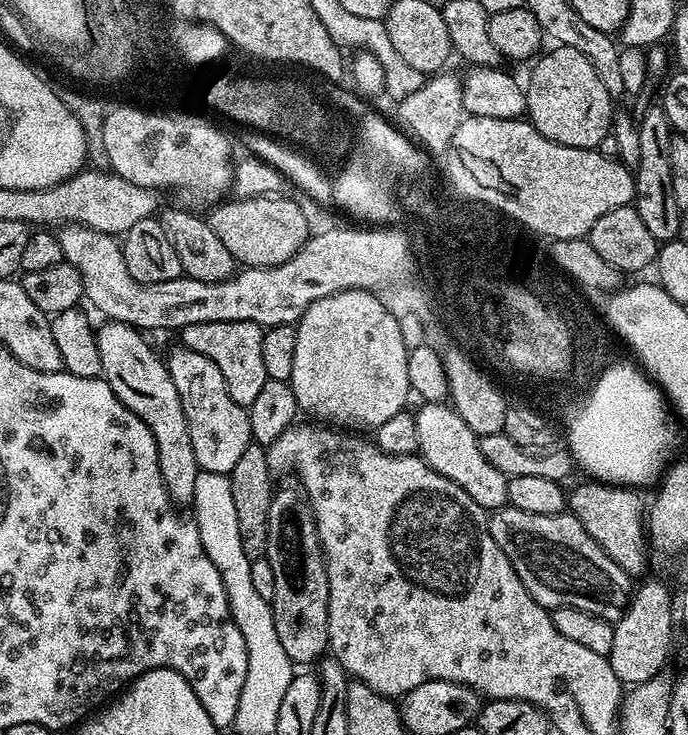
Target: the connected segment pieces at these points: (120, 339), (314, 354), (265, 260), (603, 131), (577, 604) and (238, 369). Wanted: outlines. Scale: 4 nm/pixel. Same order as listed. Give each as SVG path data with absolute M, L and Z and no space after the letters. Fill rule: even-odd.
M108 320L96 328L98 354L102 358L102 379L123 404L154 434L158 446L158 464L162 482L168 495L177 505L191 505L194 482L198 482L201 472L198 458L194 458L194 446L190 442L190 426L186 426L186 414L182 410L182 398L170 378L167 363L159 356L137 329L117 320ZM141 336L141 337L140 337Z
M342 290L326 298L318 298L304 311L304 317L295 325L294 370L291 385L296 407L309 412L317 421L344 430L376 430L405 407L410 397L408 386L408 354L403 344L397 313L392 313L374 292Z
M287 195L245 196L233 199L233 204L220 202L207 213L210 230L218 234L222 246L230 250L237 265L244 268L269 268L278 266L294 254L308 241L308 216L296 200L287 200Z
M563 46L553 49L535 61L537 64L526 79L527 119L542 135L562 146L599 149L612 126L614 97L602 86L586 54Z
M505 506L495 509L489 515L488 529L494 538L494 542L498 542L498 546L502 546L502 554L506 554L506 558L510 558L510 562L514 566L518 578L522 578L522 586L526 586L526 590L530 590L530 594L542 607L549 610L553 608L577 608L583 612L588 612L592 616L613 622L623 618L625 609L628 607L628 601L634 591L633 581L630 579L628 573L624 571L624 568L618 566L618 562L614 562L614 558L610 558L606 554L606 550L602 550L602 546L598 546L596 539L590 534L586 534L586 530L577 516L573 516L567 511L562 511L558 514L526 514L526 510L518 510L511 506Z
M194 322L194 326L186 326L179 329L179 343L185 348L195 352L204 352L218 370L222 370L222 378L226 378L226 390L230 390L230 398L234 402L245 406L252 404L254 398L258 398L258 393L262 391L262 386L266 386L269 380L266 374L266 366L262 363L262 338L265 329L254 322Z

